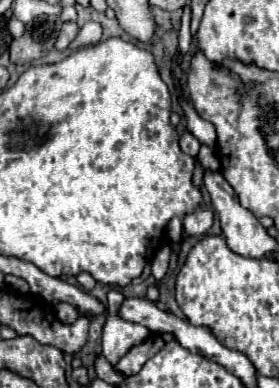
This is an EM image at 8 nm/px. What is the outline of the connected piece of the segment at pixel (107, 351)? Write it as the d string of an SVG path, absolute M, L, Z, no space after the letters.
M110 289L108 291L108 315L106 315L106 325L104 325L104 335L102 335L102 355L114 365L132 345L138 345L144 341L144 337L150 335L148 329L142 325L122 321L118 313L118 305L124 301L124 295L120 289Z

